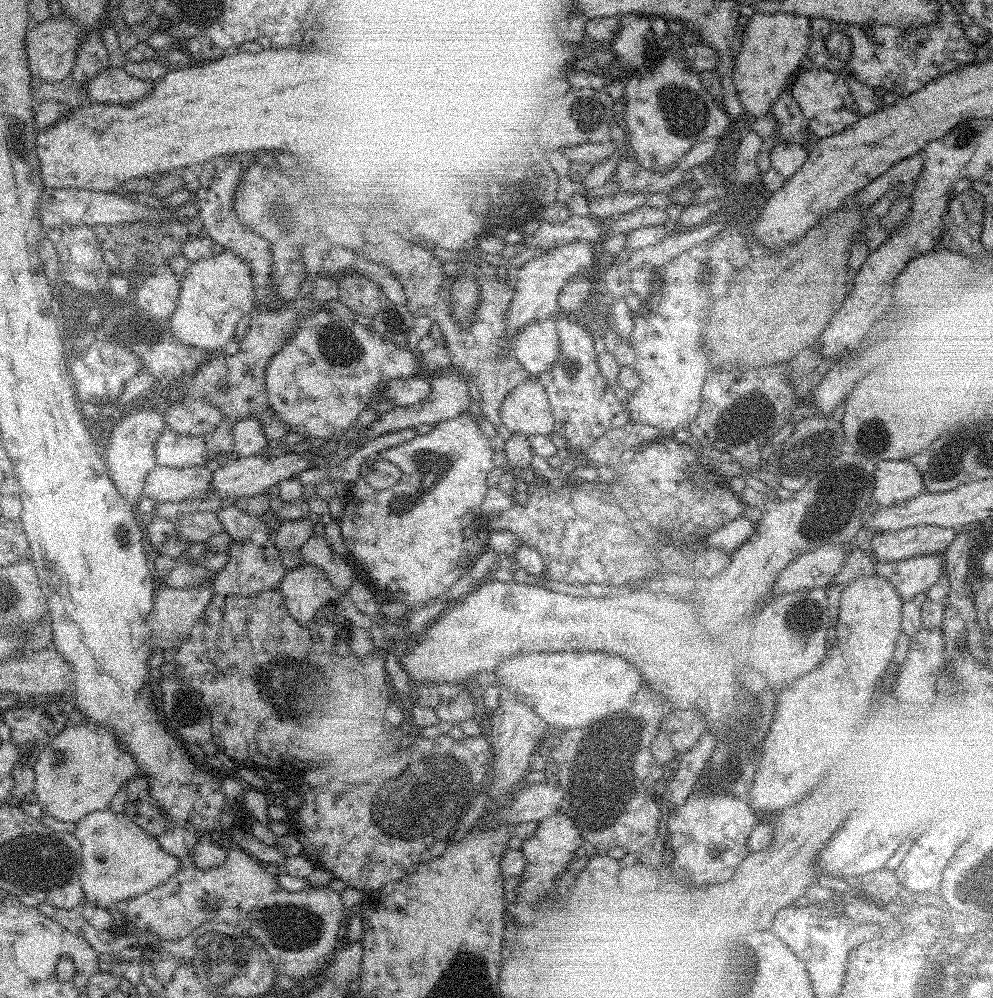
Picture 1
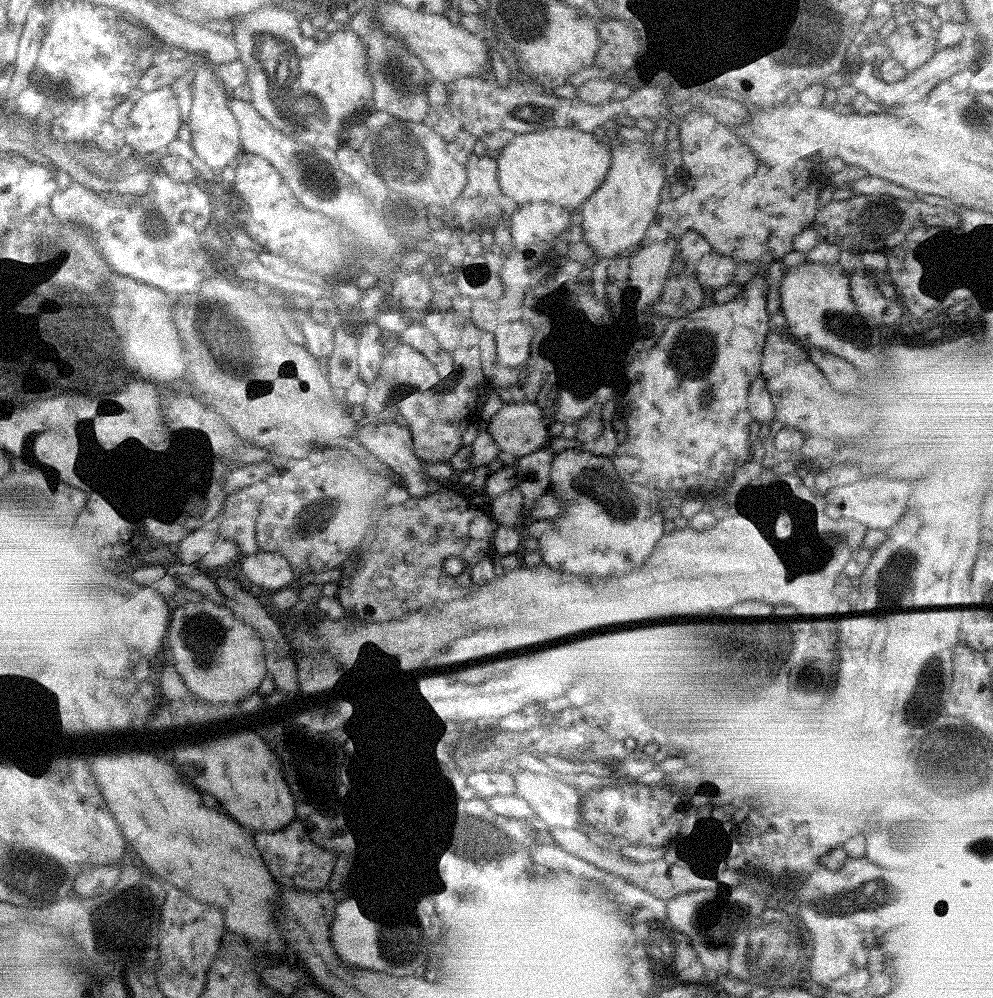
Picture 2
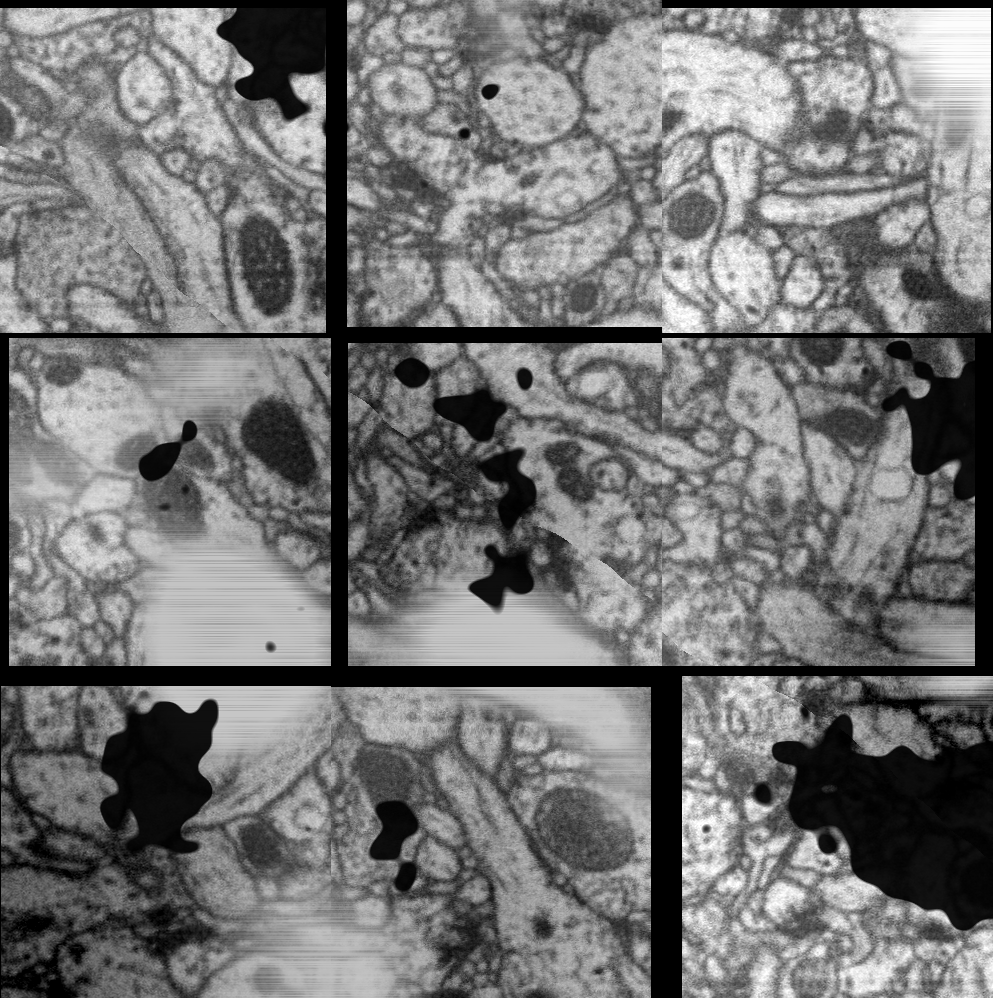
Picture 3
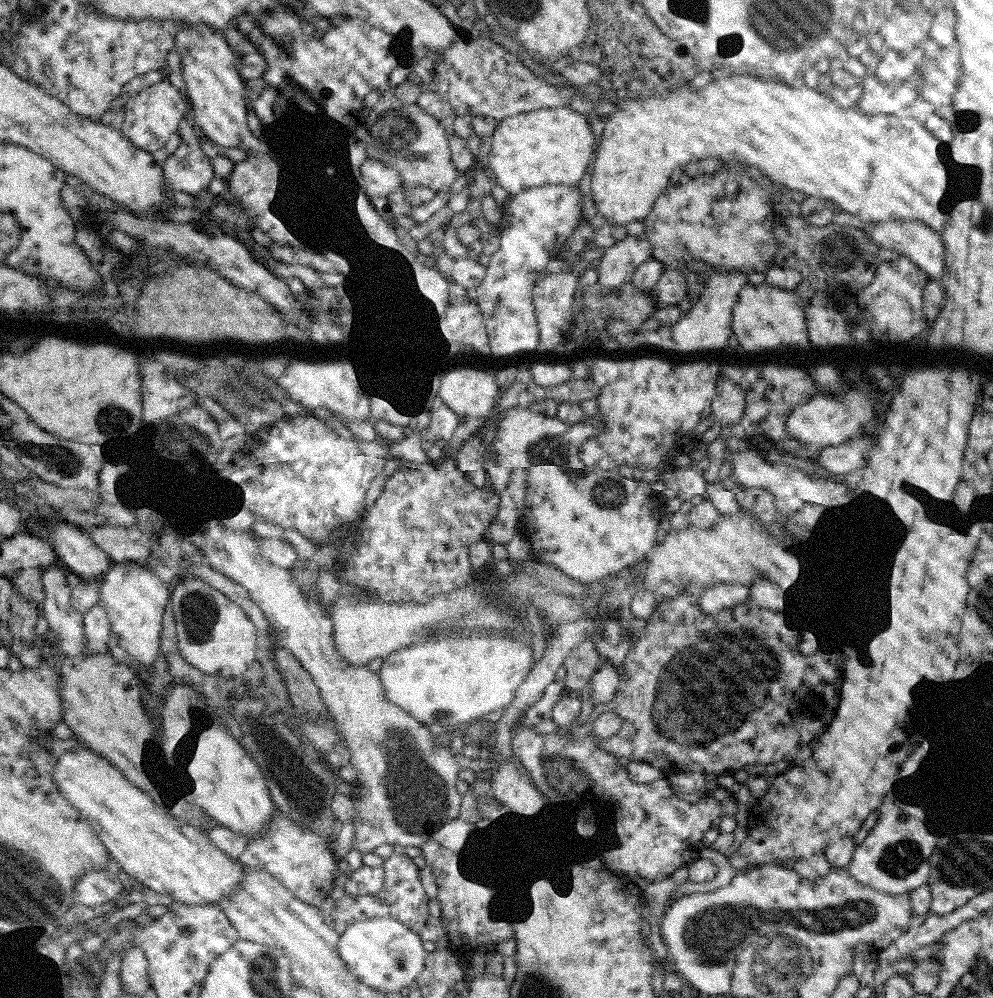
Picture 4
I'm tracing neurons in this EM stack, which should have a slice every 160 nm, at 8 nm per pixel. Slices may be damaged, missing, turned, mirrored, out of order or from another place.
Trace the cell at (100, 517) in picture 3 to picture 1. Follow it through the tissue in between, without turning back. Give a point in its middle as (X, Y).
(925, 540)

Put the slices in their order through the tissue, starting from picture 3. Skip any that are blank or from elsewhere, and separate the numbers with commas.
3, 1, 4, 2

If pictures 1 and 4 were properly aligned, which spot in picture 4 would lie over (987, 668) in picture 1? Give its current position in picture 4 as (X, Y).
(20, 661)

